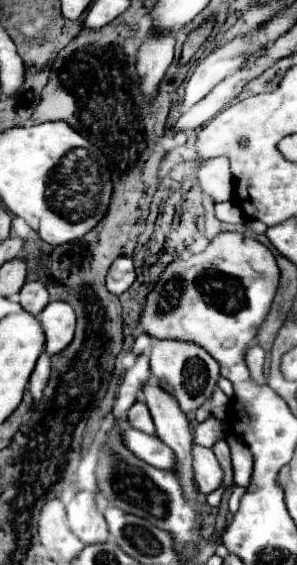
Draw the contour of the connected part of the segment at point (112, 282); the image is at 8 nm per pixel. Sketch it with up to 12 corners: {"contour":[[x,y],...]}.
{"contour":[[128,257],[110,265],[106,289],[122,295],[136,279]]}

